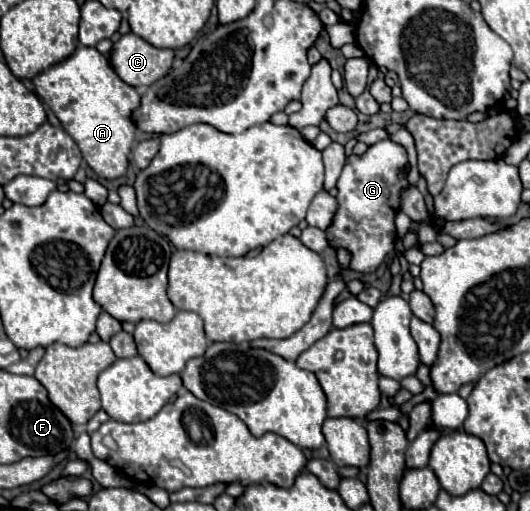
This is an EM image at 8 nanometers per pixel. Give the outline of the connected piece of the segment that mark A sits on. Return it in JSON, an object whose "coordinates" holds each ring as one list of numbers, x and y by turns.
{"coordinates":[[79,44,71,58,35,76,33,84,37,94,55,112,65,132,77,142,89,168,105,180,125,176,137,132,131,114,139,106,141,98,135,88,125,84,113,72,107,56,103,56,97,48,85,48]]}

